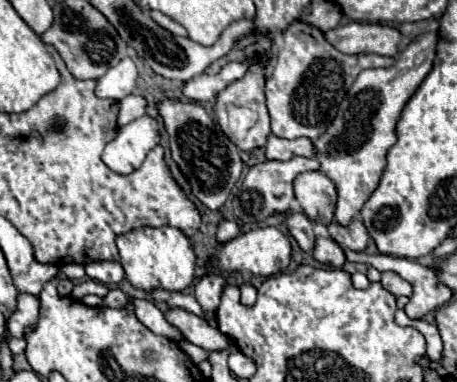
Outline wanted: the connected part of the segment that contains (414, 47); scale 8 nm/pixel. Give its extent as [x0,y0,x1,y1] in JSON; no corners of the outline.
[314,33,438,225]

